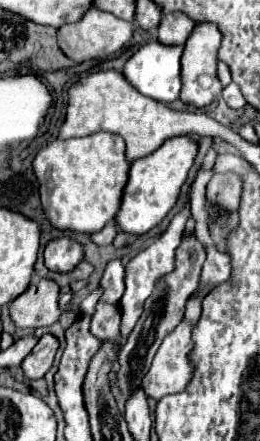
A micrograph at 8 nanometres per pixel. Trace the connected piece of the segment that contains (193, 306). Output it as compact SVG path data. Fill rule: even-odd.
M204 294L188 300L188 304L186 304L186 318L188 318L190 322L198 322L200 310L202 310L202 298L204 298Z

